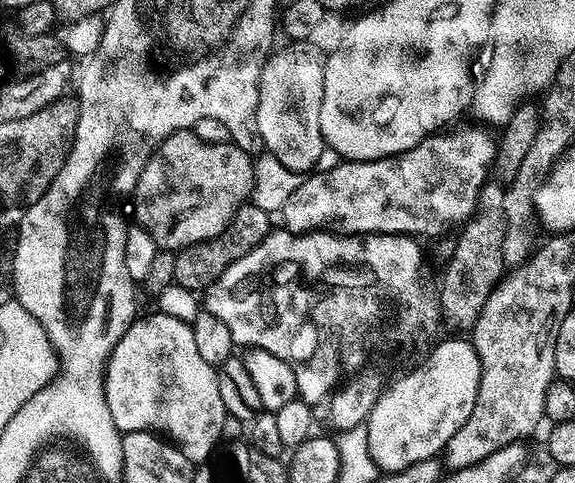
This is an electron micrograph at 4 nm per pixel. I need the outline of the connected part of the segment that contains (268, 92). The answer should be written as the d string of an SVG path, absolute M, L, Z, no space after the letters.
M291 41L280 49L272 50L271 54L266 56L264 60L261 77L259 78L259 95L258 95L258 109L255 114L255 120L258 121L258 131L261 133L262 141L266 152L270 155L277 157L281 165L284 165L291 172L297 172L300 175L312 172L319 164L321 153L327 149L326 143L323 139L320 127L320 113L321 113L321 99L324 96L324 65L326 63L324 52L319 52L314 47L314 42L311 41Z

